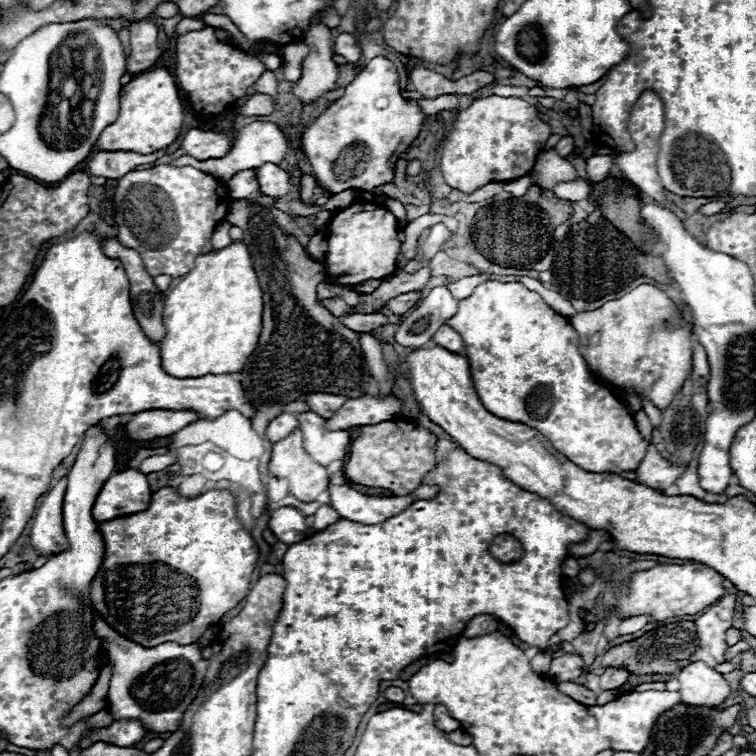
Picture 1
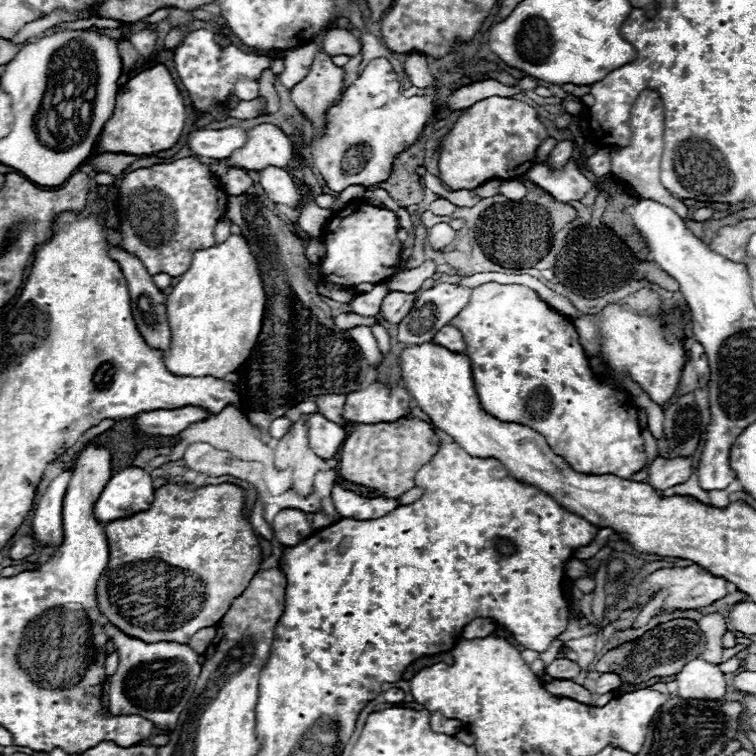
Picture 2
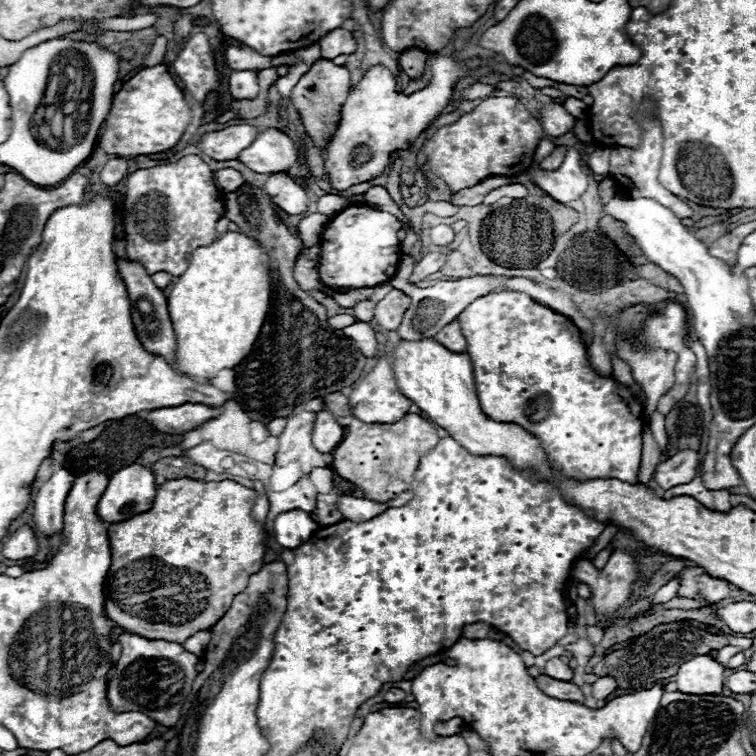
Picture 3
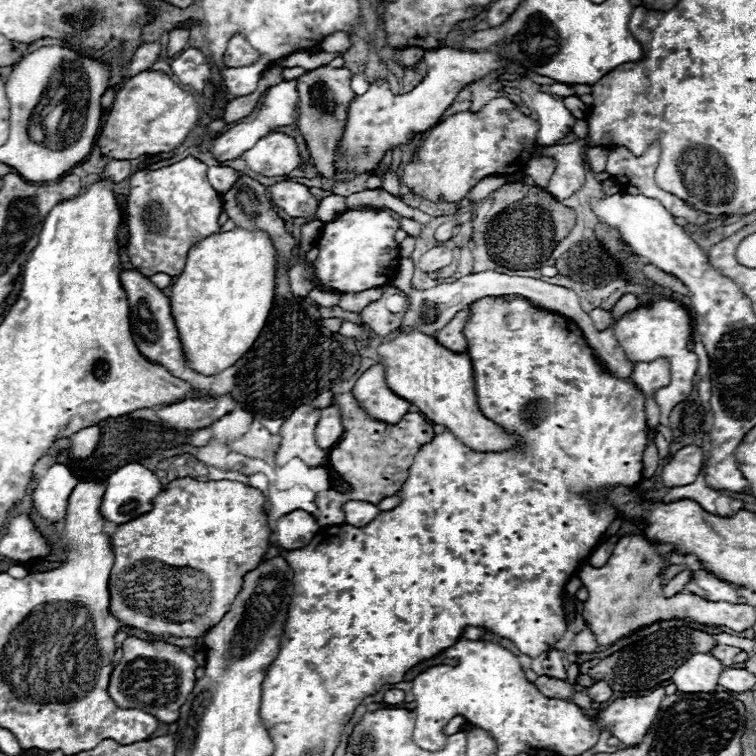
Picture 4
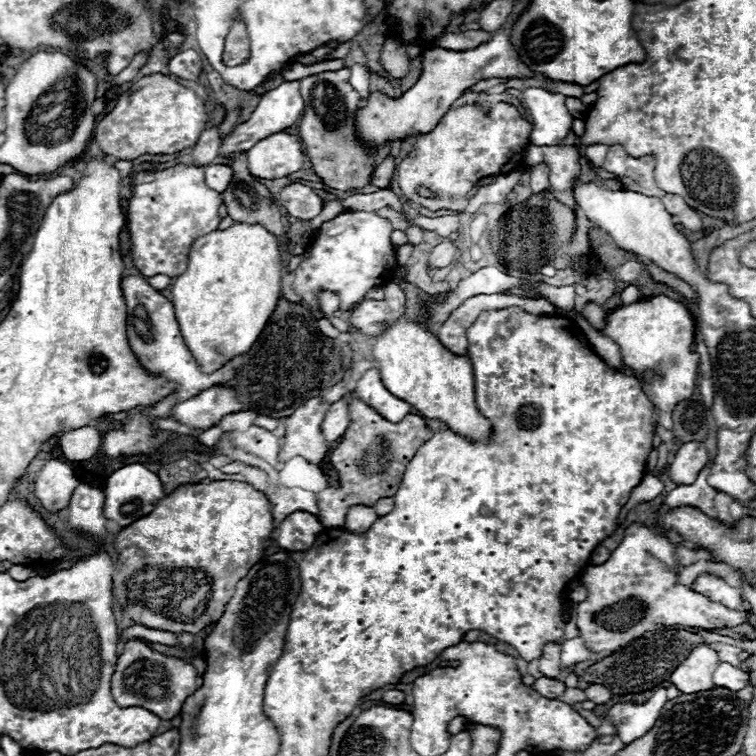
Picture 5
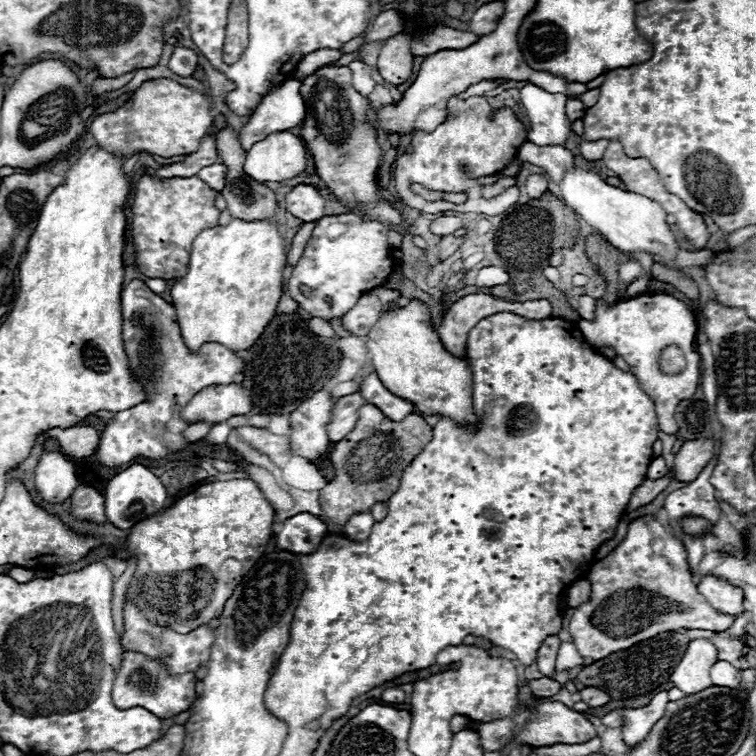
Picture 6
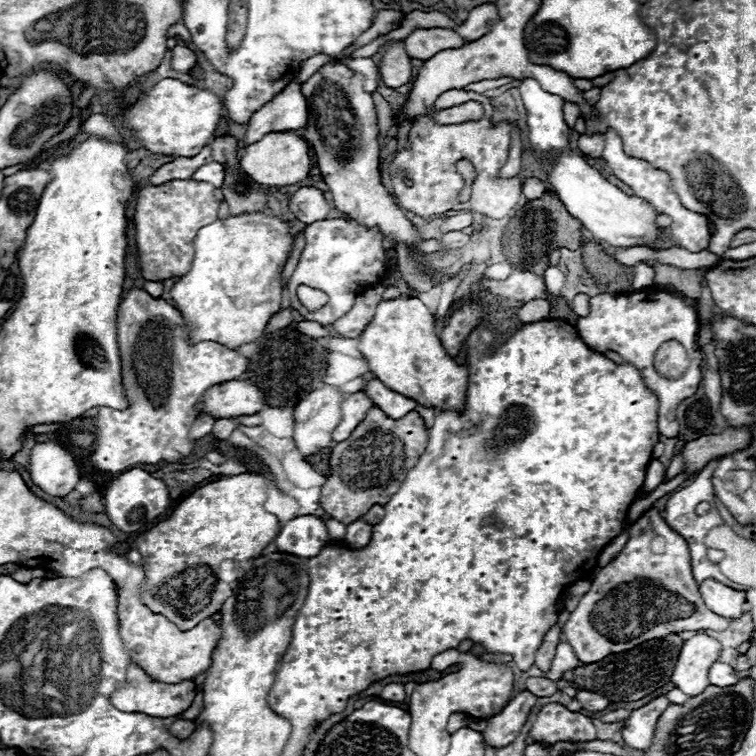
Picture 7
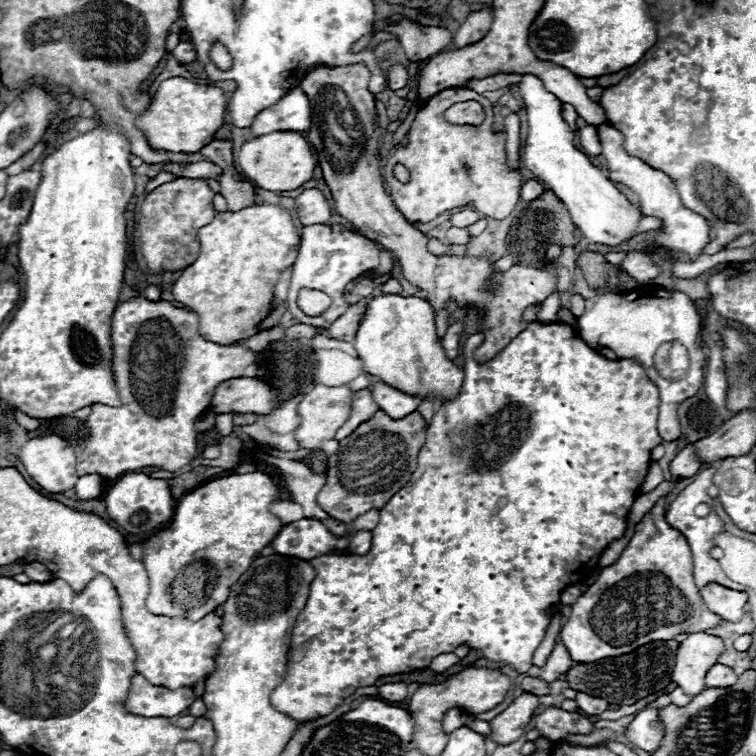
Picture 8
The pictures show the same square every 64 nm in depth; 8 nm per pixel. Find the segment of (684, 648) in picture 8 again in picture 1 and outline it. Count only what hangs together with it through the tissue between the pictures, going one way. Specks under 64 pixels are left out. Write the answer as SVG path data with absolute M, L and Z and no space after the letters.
M692 662L676 678L680 680L682 702L688 706L720 706L730 694L730 684L724 676L704 662Z

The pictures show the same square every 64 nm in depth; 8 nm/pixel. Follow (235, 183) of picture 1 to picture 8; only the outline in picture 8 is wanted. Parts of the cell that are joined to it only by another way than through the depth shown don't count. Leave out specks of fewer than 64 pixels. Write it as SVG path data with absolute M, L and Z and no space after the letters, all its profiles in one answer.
M196 162L188 168L182 168L178 164L166 164L162 170L172 170L174 174L186 176L186 178L214 178L214 180L220 180L220 174L222 174L222 170L212 162Z

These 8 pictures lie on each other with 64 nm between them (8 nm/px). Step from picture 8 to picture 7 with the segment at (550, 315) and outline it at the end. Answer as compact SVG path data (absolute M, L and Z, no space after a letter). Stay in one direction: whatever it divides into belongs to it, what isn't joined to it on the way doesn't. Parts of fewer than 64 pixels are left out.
M550 266L544 272L544 278L546 278L546 284L548 284L548 292L552 296L560 294L560 288L564 286L564 274L556 266Z

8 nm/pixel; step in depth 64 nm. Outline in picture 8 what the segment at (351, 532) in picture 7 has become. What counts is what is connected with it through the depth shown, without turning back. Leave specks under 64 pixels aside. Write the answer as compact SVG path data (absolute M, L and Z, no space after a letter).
M356 530L352 536L350 536L350 544L348 544L348 552L350 554L366 554L370 550L370 542L372 540L372 532L368 530Z

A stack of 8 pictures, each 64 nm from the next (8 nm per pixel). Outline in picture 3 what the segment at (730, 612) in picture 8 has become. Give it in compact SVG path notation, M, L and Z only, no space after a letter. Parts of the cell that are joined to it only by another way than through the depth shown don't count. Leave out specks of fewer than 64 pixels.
M690 566L678 572L676 578L680 580L680 588L676 592L678 598L692 598L694 602L706 606L706 604L716 604L720 600L726 600L730 596L728 582L720 578L712 578L700 566Z

